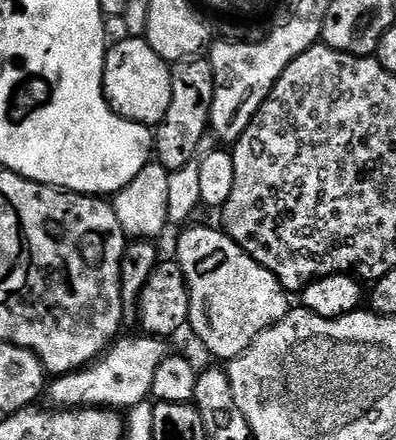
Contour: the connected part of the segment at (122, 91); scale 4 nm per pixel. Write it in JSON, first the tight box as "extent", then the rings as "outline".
{"extent":[104,36,174,127],"outline":[[[127,36],[125,40],[105,54],[104,92],[115,110],[128,120],[139,121],[147,127],[157,127],[168,115],[174,98],[171,62],[161,57],[142,37]]]}

